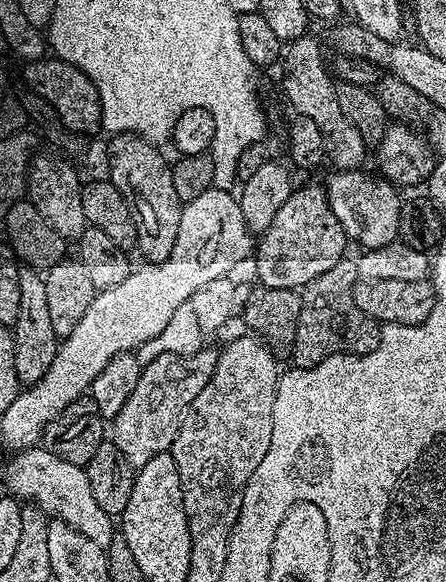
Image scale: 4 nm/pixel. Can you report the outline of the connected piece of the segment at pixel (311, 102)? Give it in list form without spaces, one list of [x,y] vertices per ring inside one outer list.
[[[307,33],[299,37],[299,39],[289,40],[288,46],[284,51],[284,64],[286,63],[286,72],[282,75],[282,91],[284,94],[290,98],[290,103],[295,108],[293,109],[297,114],[303,115],[304,117],[312,117],[312,121],[316,121],[317,127],[320,129],[320,133],[324,133],[324,149],[326,150],[326,158],[328,160],[329,166],[334,166],[334,169],[338,171],[356,171],[363,166],[362,162],[366,159],[366,154],[368,154],[368,148],[364,137],[360,137],[360,129],[356,129],[356,125],[352,125],[352,121],[348,121],[348,117],[344,113],[344,109],[340,109],[340,101],[338,100],[338,89],[335,83],[335,80],[332,78],[330,80],[330,75],[326,72],[326,63],[322,60],[322,47],[317,43],[316,40],[312,37],[313,34]]]

